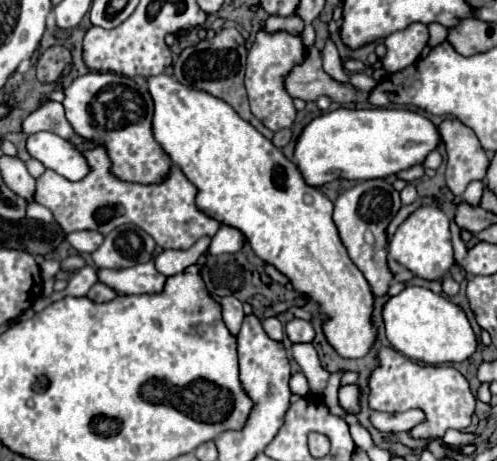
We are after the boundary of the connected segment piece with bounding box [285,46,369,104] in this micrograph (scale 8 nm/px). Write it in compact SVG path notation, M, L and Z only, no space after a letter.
M315 46L307 48L303 62L289 70L289 76L285 76L285 90L289 92L291 98L301 98L305 102L317 100L323 94L339 104L349 104L349 102L363 104L369 100L369 92L361 92L353 84L333 80L323 70L321 52Z

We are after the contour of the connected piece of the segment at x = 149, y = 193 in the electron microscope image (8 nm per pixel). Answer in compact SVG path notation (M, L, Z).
M103 146L81 150L87 160L89 172L85 178L71 182L53 170L45 170L37 178L35 202L49 208L55 216L55 221L67 232L75 230L97 230L101 234L109 234L111 230L123 224L135 224L145 230L159 248L173 250L189 250L199 238L213 236L219 230L219 222L205 216L197 206L197 188L187 180L187 176L175 166L169 180L159 186L141 186L117 180L109 172L109 156Z

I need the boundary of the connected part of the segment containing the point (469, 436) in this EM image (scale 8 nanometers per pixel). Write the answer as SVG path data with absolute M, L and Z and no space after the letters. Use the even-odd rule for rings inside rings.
M449 430L449 432L445 432L445 436L443 436L443 440L447 442L447 444L469 444L469 442L473 442L477 438L477 434L473 434L473 432L457 432L457 430Z

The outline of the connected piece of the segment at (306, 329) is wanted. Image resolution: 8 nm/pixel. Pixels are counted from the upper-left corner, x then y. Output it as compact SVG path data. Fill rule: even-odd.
M293 318L291 322L287 322L285 330L291 342L311 342L315 338L315 330L311 322L301 320L301 318Z

